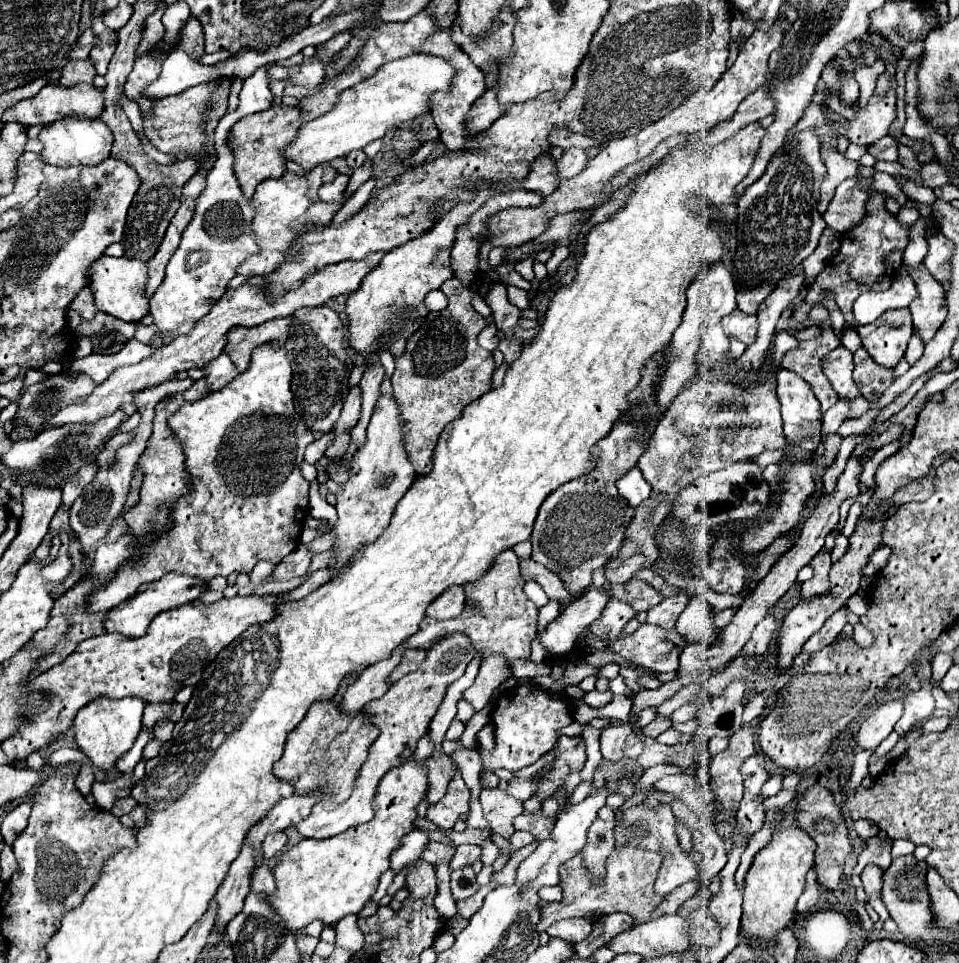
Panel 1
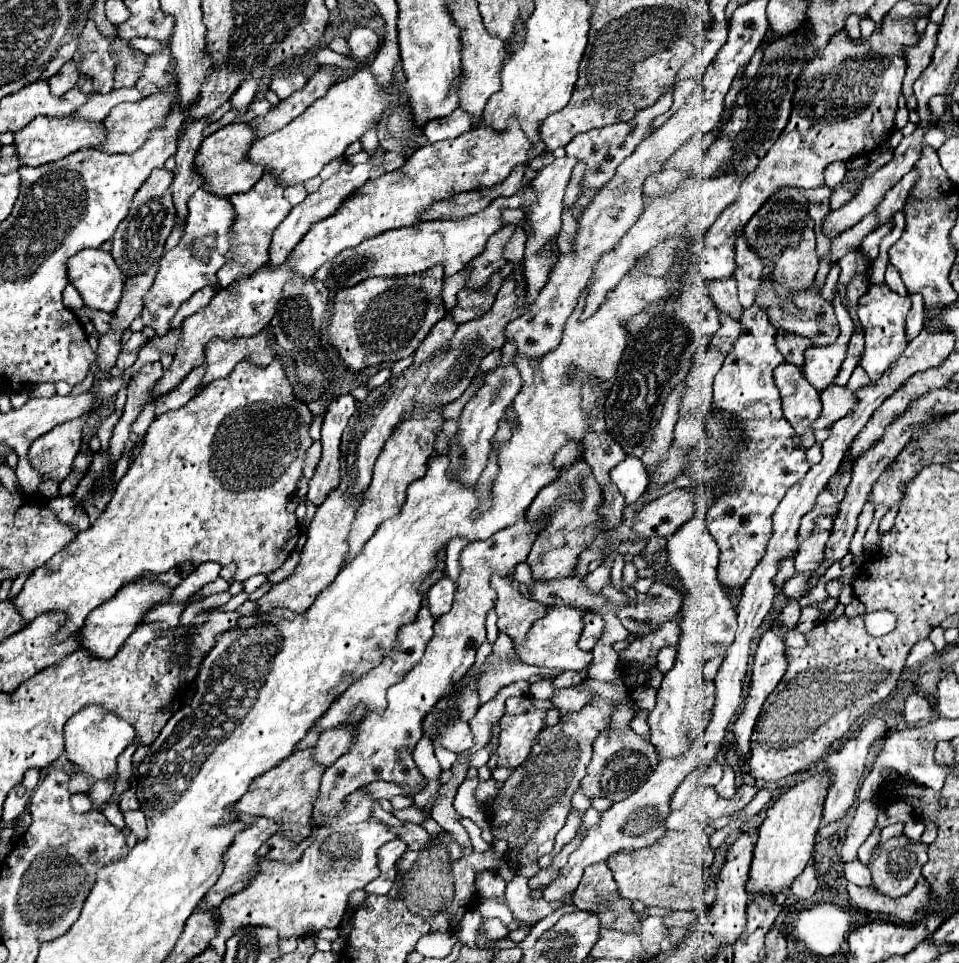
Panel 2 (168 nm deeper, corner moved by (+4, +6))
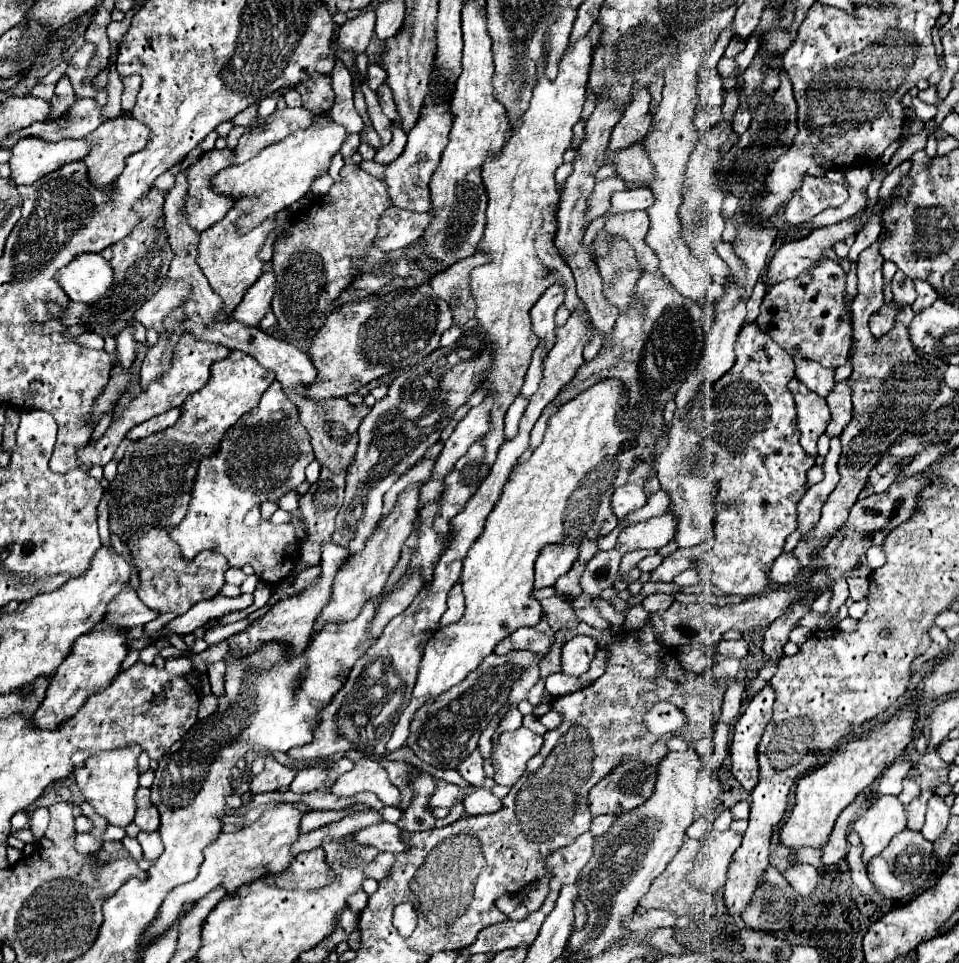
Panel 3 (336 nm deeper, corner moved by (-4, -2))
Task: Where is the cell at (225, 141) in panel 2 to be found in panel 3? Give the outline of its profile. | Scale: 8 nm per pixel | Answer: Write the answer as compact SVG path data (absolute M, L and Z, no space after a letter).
M224 148L224 150L208 150L204 152L192 166L186 168L186 176L188 176L188 198L186 198L186 216L190 216L188 224L196 230L202 232L206 228L210 228L212 224L220 222L226 212L232 208L234 200L228 196L220 196L212 190L212 178L226 166L232 166L234 160L234 152Z

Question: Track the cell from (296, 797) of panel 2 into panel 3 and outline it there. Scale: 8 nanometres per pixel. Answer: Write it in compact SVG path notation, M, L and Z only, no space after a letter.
M280 804L280 806L270 806L260 816L260 820L250 828L244 828L242 832L234 832L234 834L220 834L218 840L204 850L206 858L200 866L198 878L176 886L166 896L158 916L154 918L154 924L146 928L146 940L154 940L154 936L162 936L162 932L168 932L174 926L174 922L184 914L186 908L192 908L202 896L206 896L218 886L226 888L228 896L234 896L234 892L242 884L248 884L250 880L260 880L266 878L268 874L274 876L282 874L292 862L290 846L298 840L300 820L302 820L302 812L298 808L294 808L292 804Z

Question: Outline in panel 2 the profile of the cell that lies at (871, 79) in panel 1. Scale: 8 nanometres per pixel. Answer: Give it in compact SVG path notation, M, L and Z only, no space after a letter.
M856 14L848 16L848 20L846 20L846 34L850 34L850 38L854 42L860 40L860 16L856 16Z

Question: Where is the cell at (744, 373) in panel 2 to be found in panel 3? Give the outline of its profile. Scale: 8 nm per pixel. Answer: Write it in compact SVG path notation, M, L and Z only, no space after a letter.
M748 324L738 334L736 344L736 364L712 384L714 390L708 390L694 398L694 404L686 418L688 424L702 436L702 456L698 456L698 472L702 476L714 476L718 488L718 500L714 500L714 534L710 540L696 544L694 548L678 548L652 572L652 582L672 582L682 570L700 570L702 578L712 580L722 592L740 594L740 596L758 596L768 586L764 566L774 562L782 552L784 540L796 530L796 506L802 494L806 492L806 472L814 466L814 458L802 452L798 442L798 420L796 404L790 396L788 382L794 378L794 362L790 354L766 336L756 324Z

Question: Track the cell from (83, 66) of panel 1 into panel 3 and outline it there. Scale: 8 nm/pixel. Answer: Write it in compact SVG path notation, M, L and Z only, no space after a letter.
M64 76L58 84L56 84L56 92L50 100L50 118L58 118L62 114L66 114L72 104L76 100L76 94L72 90L72 84L70 84L70 78Z

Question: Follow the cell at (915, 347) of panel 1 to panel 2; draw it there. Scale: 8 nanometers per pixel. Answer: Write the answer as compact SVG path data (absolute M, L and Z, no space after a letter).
M912 294L912 310L908 312L908 320L906 320L906 340L914 340L914 336L918 336L918 332L924 328L924 302L922 296Z

